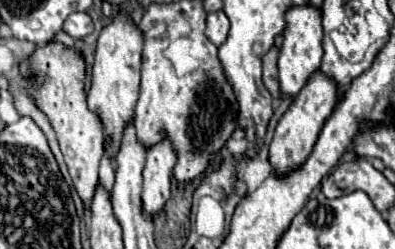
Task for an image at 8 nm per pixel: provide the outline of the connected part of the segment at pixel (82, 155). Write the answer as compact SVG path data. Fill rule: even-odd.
M49 41L45 45L37 45L35 51L19 63L19 73L25 79L27 93L47 117L51 127L55 129L59 147L65 155L69 173L73 177L75 189L79 197L89 203L91 195L97 187L97 171L99 159L103 155L103 123L101 117L87 107L87 93L85 93L85 79L87 79L87 65L79 51L65 47L59 41Z

